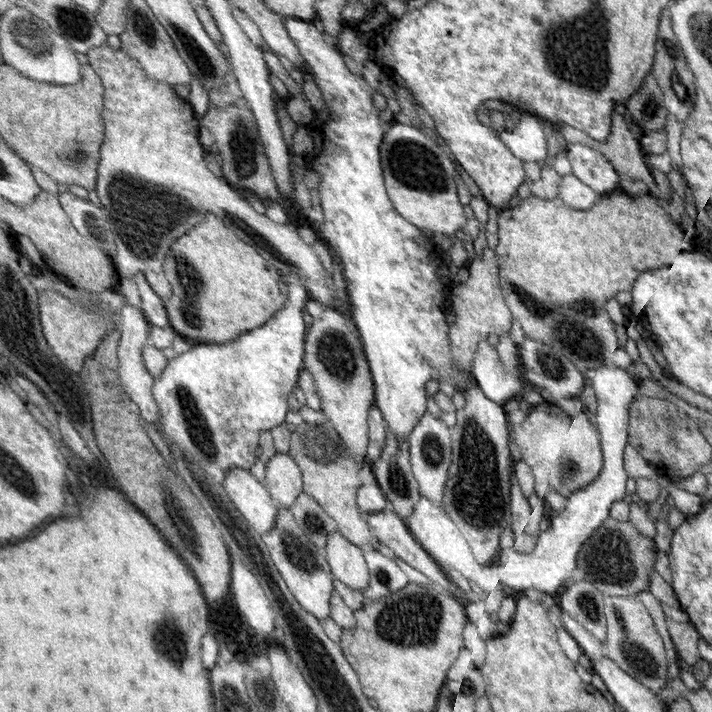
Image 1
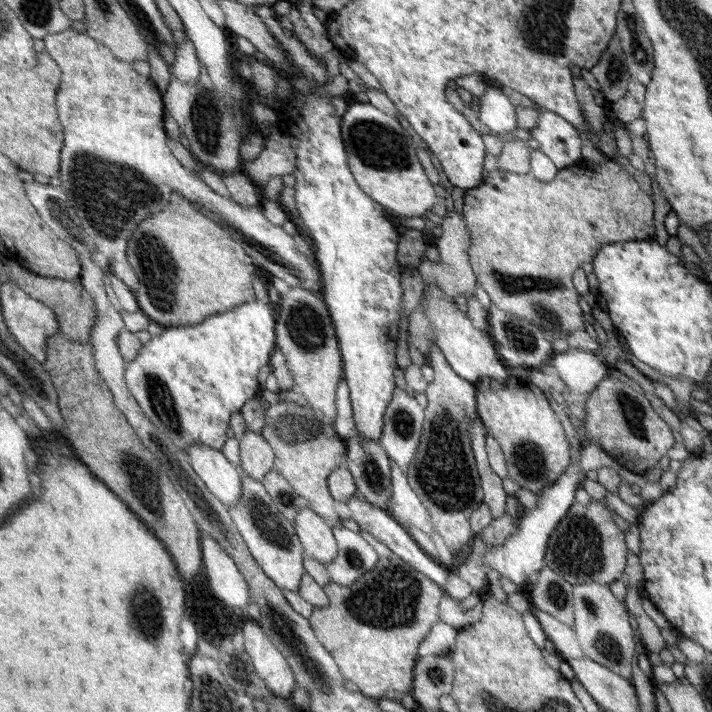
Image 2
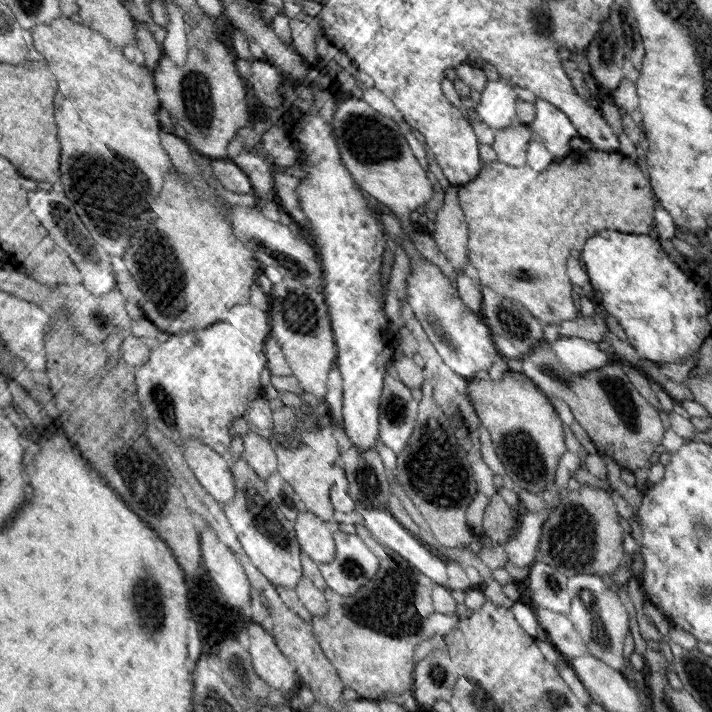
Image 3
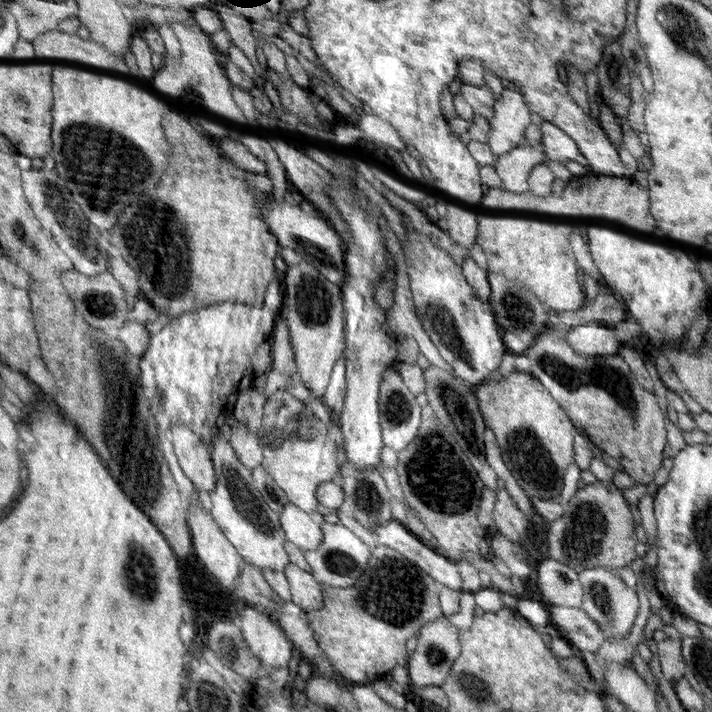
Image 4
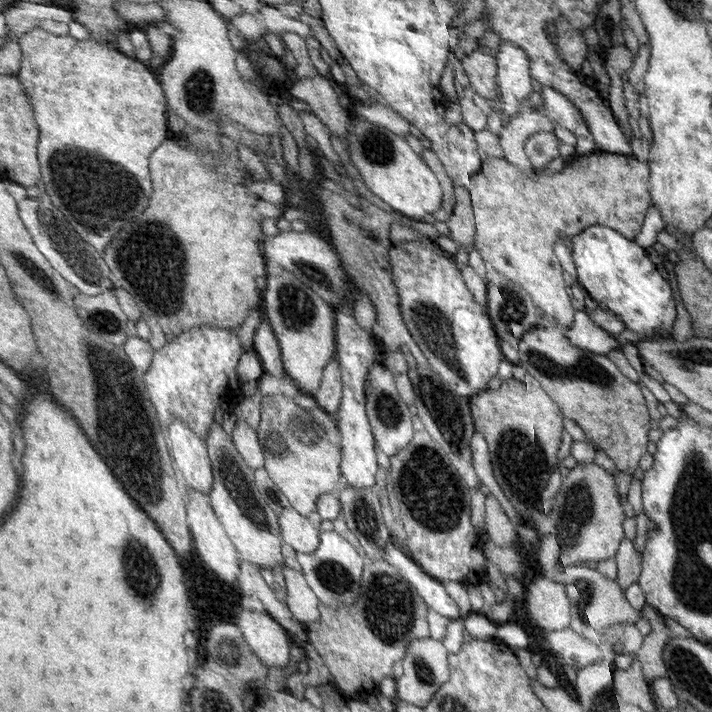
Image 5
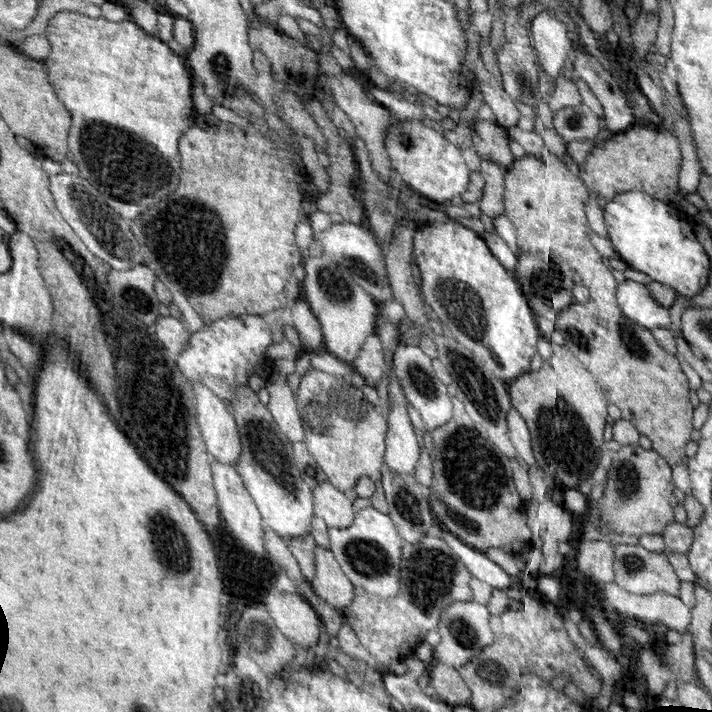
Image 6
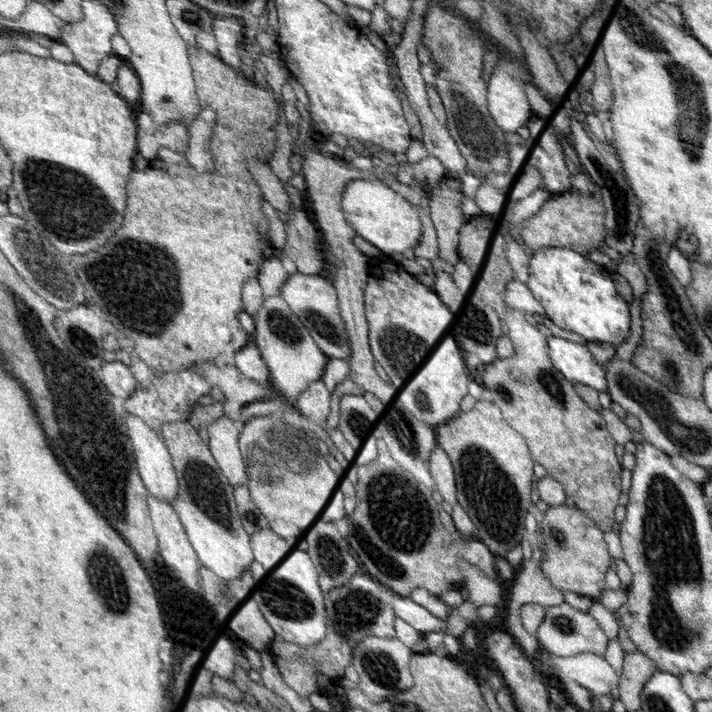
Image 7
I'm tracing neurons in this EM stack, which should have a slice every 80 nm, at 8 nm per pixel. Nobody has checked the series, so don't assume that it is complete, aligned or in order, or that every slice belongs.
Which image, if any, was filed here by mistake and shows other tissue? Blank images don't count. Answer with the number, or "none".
none

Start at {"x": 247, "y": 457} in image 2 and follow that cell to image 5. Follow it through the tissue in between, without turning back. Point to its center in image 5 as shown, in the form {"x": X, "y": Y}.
{"x": 247, "y": 440}

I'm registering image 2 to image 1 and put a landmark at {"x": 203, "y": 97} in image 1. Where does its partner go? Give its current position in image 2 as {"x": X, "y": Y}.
{"x": 168, "y": 81}

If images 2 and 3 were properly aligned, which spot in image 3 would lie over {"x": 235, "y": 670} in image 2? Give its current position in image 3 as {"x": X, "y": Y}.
{"x": 240, "y": 677}

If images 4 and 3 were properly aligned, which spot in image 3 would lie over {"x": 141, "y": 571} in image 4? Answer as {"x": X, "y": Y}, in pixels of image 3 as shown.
{"x": 146, "y": 581}

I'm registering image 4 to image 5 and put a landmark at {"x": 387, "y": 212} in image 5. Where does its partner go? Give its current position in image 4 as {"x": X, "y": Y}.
{"x": 390, "y": 194}

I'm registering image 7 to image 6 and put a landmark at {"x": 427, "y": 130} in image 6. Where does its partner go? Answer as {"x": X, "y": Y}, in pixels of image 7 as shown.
{"x": 380, "y": 182}

